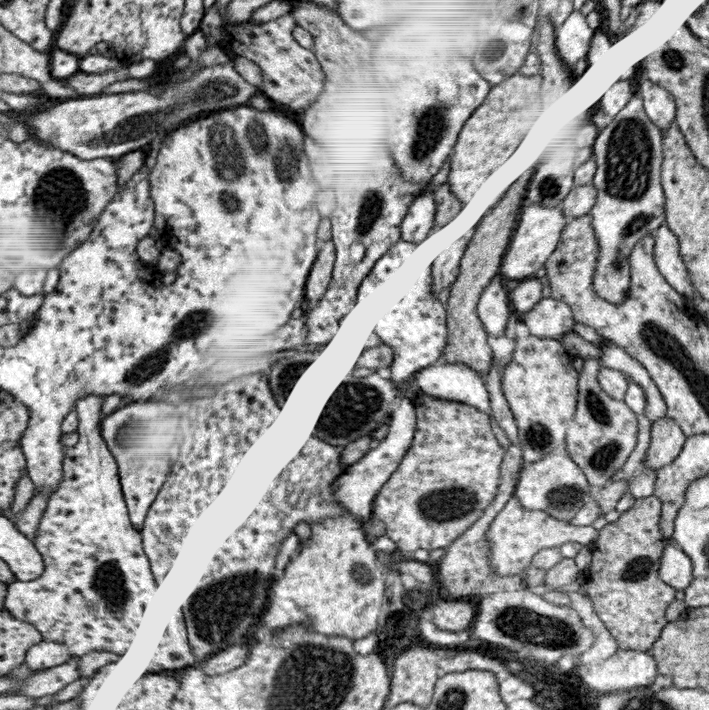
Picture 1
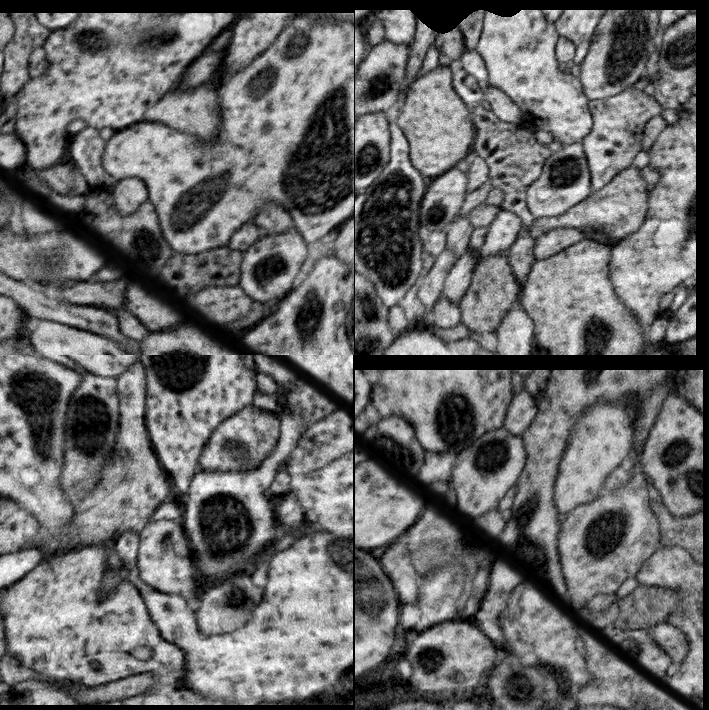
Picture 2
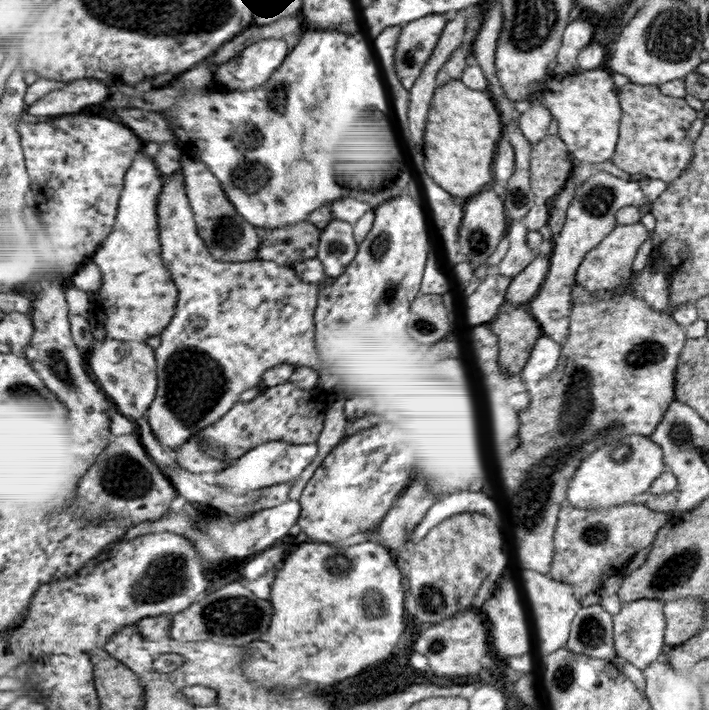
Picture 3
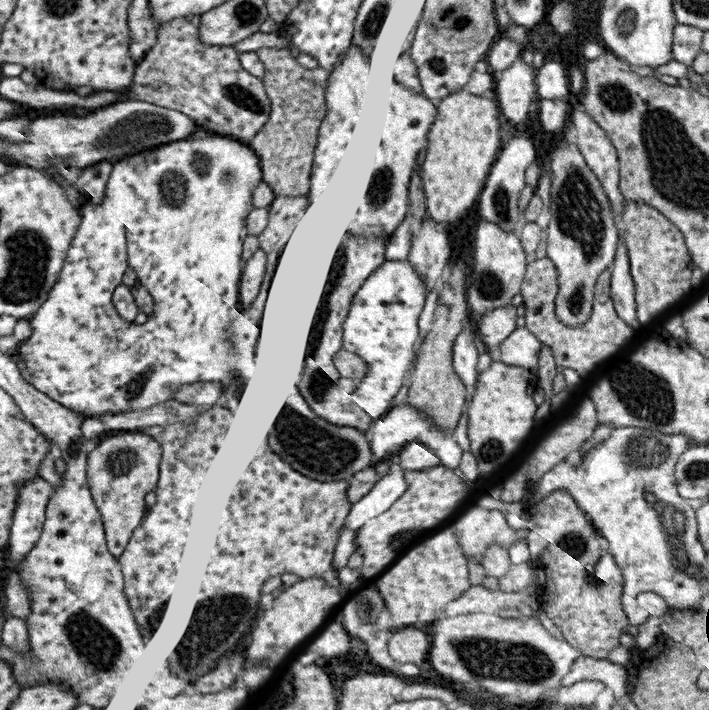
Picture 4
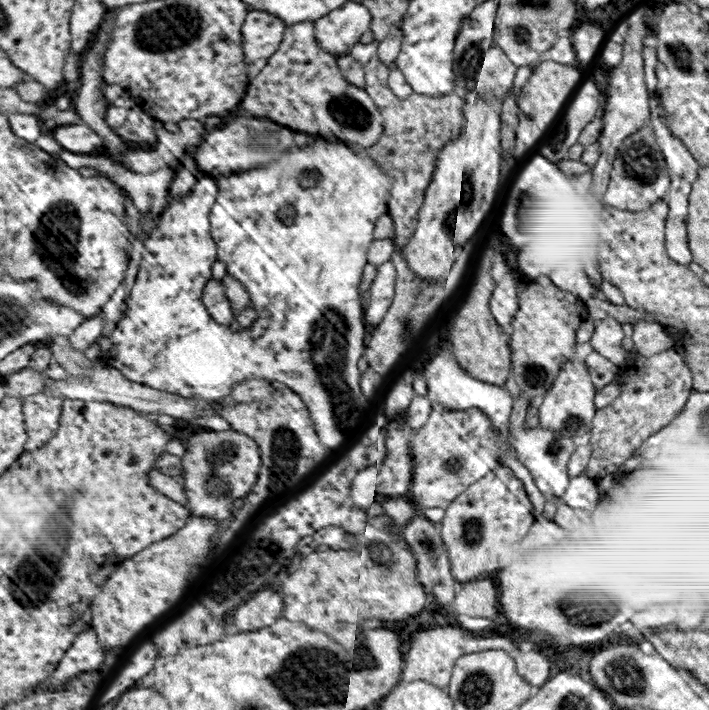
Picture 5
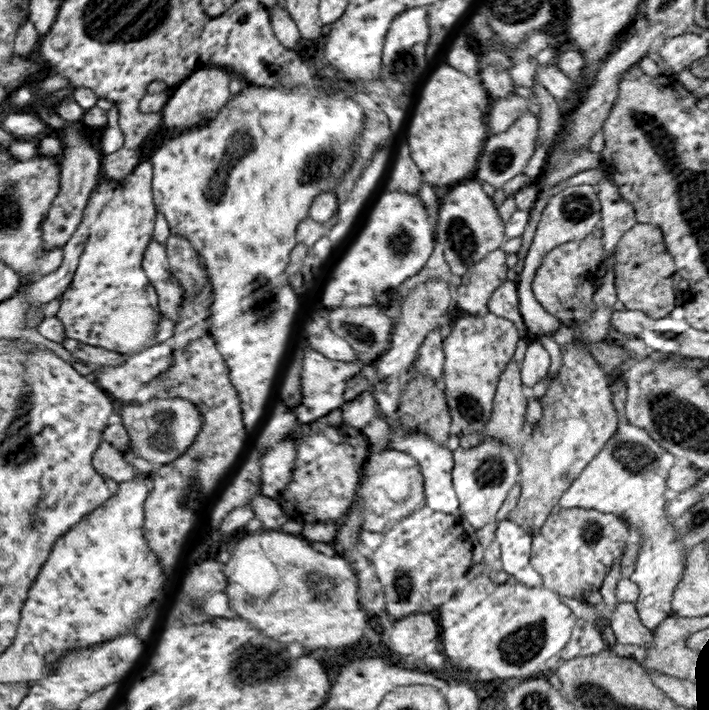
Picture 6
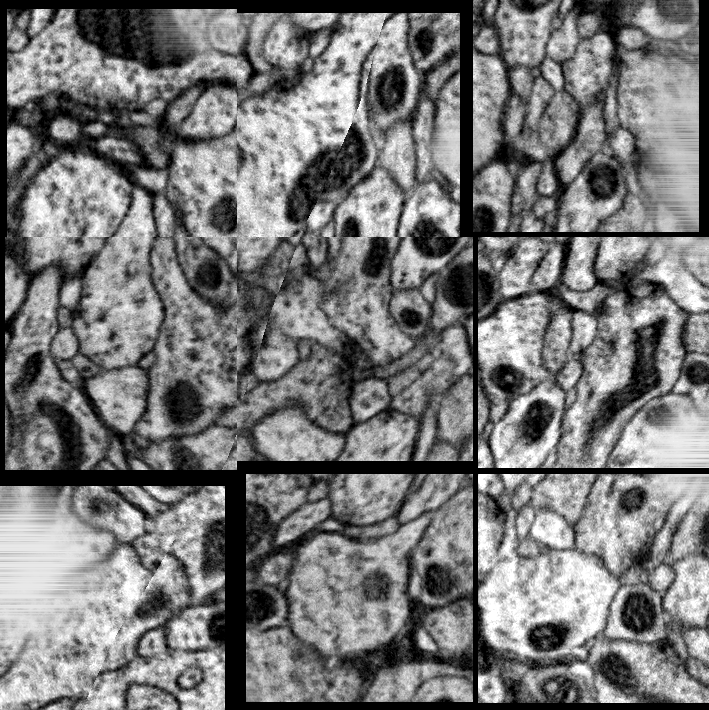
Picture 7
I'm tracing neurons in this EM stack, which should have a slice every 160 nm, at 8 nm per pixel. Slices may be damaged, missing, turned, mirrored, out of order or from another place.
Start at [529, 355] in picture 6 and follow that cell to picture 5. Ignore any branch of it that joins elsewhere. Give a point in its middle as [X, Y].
[606, 341]

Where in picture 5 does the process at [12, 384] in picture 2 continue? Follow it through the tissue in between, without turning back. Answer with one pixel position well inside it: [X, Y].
[43, 412]

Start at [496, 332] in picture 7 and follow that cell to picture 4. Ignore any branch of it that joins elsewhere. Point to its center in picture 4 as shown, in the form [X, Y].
[501, 415]

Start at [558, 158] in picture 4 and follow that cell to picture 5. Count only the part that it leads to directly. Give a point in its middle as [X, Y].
[640, 177]

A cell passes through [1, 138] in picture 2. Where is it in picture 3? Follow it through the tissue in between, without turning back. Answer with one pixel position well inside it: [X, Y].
[69, 101]

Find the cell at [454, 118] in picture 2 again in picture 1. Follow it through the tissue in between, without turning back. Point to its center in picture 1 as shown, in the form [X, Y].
[486, 148]

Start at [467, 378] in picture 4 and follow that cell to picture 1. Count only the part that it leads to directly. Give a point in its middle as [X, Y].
[495, 306]

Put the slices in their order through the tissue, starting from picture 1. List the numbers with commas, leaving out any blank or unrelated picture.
1, 4, 5, 6, 7, 3, 2

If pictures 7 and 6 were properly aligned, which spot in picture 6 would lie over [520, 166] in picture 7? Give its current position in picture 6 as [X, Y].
[490, 182]

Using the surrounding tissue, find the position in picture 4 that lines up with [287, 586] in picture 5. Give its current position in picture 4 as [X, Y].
[256, 636]

